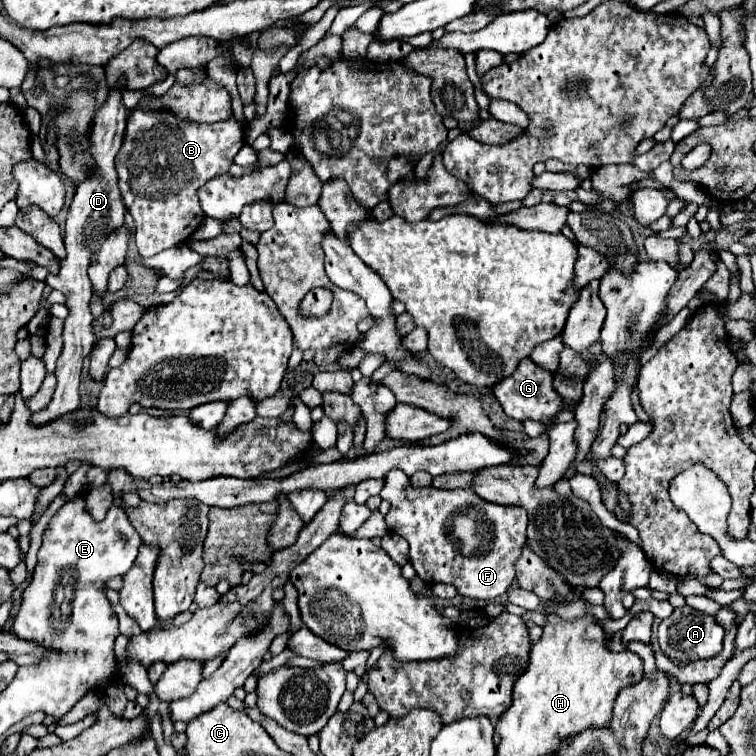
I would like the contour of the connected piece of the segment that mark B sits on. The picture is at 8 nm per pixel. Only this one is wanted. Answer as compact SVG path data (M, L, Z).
M140 109L130 113L116 169L126 209L136 223L134 239L142 257L176 247L198 229L204 213L196 191L208 179L228 173L242 145L244 123L234 117L218 125L186 125L168 113L142 113Z

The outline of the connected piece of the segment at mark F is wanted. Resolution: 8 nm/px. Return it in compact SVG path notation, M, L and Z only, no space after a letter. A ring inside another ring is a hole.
M400 469L390 471L386 475L386 485L380 491L380 497L390 501L390 511L384 517L388 529L398 533L410 543L410 563L426 585L436 583L456 585L460 595L476 601L478 599L492 601L510 589L516 577L514 565L520 559L522 547L526 543L526 525L528 525L526 509L488 503L470 489L454 489L454 491L442 491L434 487L414 489L410 485L410 479ZM468 507L476 507L478 511L482 509L482 513L486 515L486 523L494 533L494 541L488 553L464 557L450 537L452 515L464 513Z

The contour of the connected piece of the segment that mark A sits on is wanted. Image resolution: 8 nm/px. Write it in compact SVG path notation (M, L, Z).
M684 605L680 609L674 609L670 617L666 617L658 625L658 645L664 651L664 655L676 663L690 663L698 659L714 657L722 651L722 627L714 621L712 615L706 615L690 605Z

